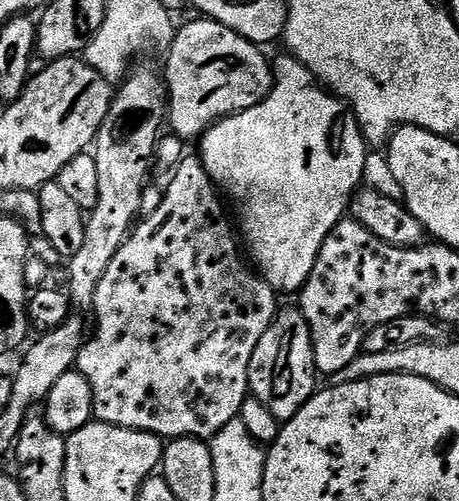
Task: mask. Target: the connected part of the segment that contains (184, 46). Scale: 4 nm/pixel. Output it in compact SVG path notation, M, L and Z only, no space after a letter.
M196 17L185 28L176 32L174 41L167 50L169 60L163 66L163 78L167 84L167 127L181 139L200 140L208 127L240 111L259 105L273 88L273 69L270 60L260 46L244 39L239 33L227 29L227 25L214 19Z

